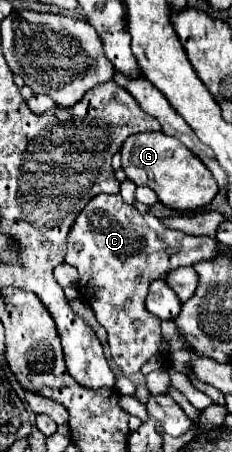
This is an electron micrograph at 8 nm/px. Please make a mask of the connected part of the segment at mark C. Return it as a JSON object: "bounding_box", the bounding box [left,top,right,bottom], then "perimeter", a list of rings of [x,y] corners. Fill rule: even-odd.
{"bounding_box":[66,195,216,375],"perimeter":[[[96,195],[76,217],[68,233],[66,263],[80,275],[80,295],[108,331],[112,359],[124,375],[138,373],[140,367],[160,351],[160,321],[146,311],[144,299],[154,279],[162,279],[174,267],[194,265],[214,257],[216,239],[198,239],[182,231],[166,229],[152,213],[140,213],[126,205],[120,195]]]}

